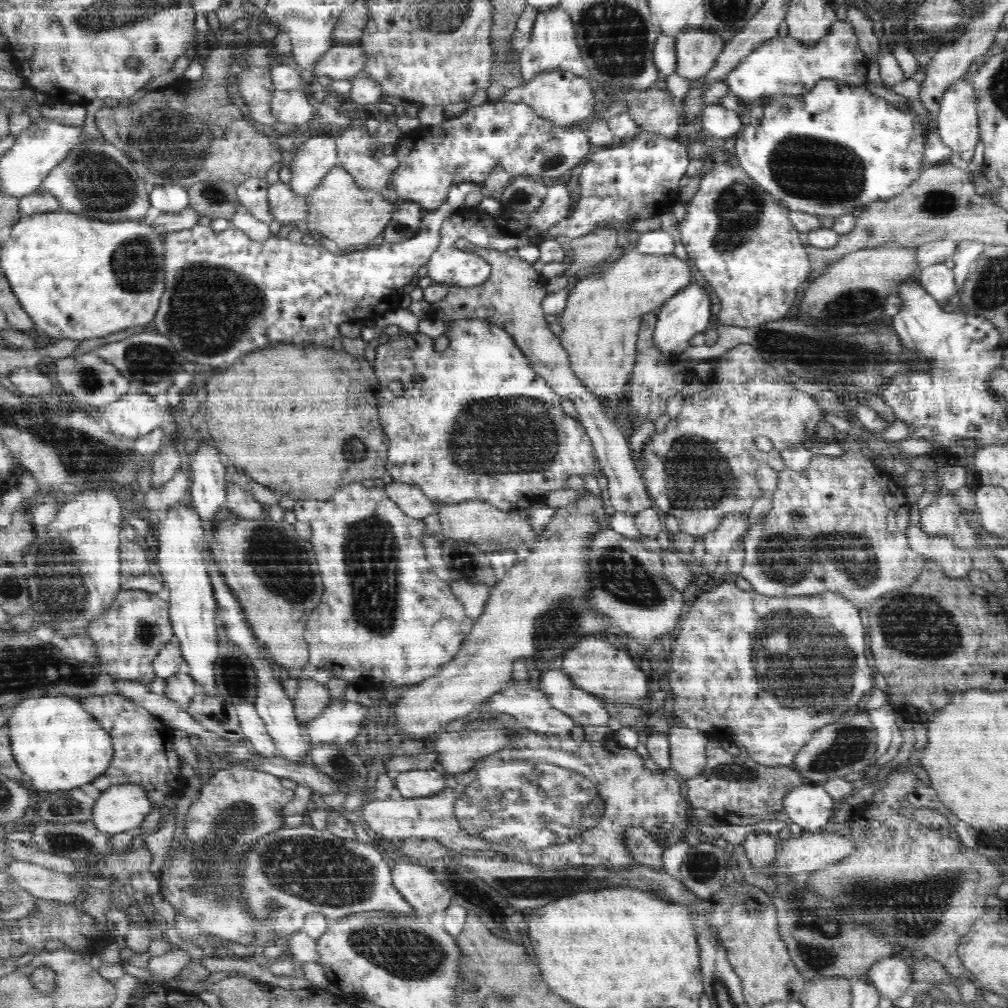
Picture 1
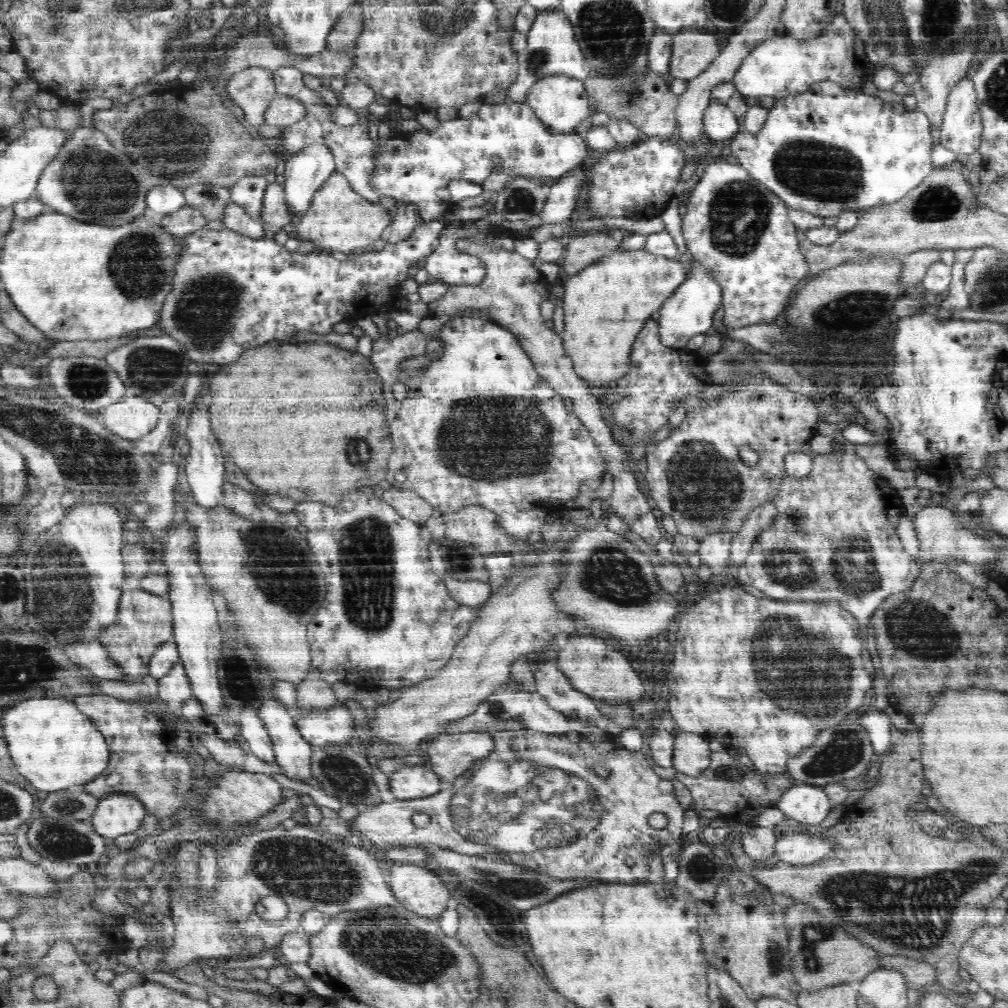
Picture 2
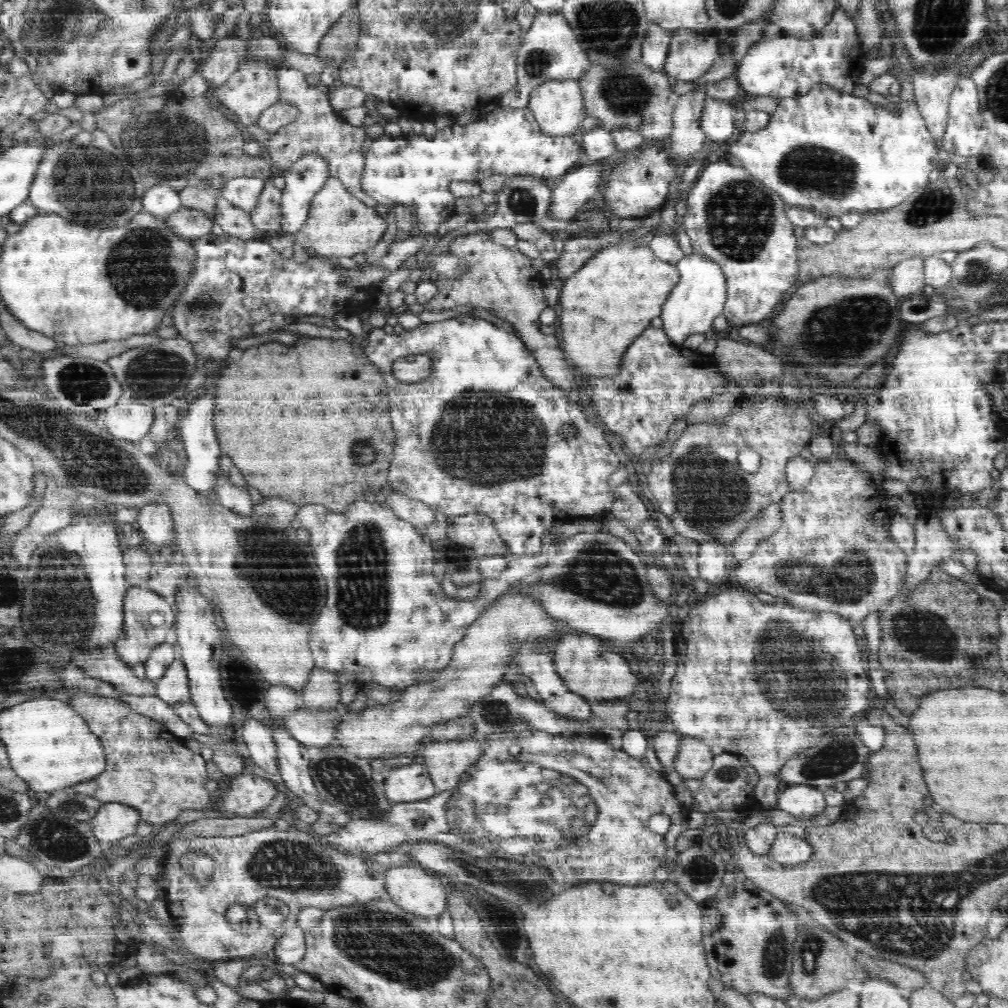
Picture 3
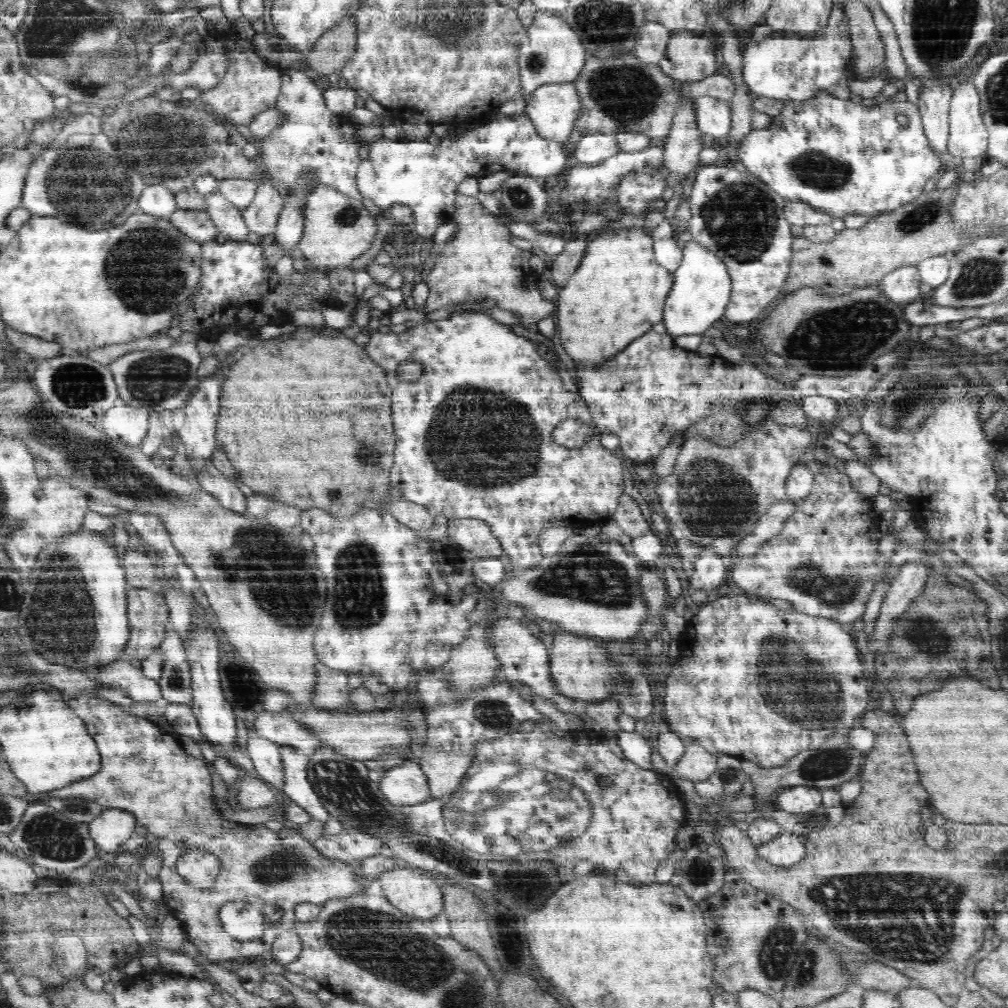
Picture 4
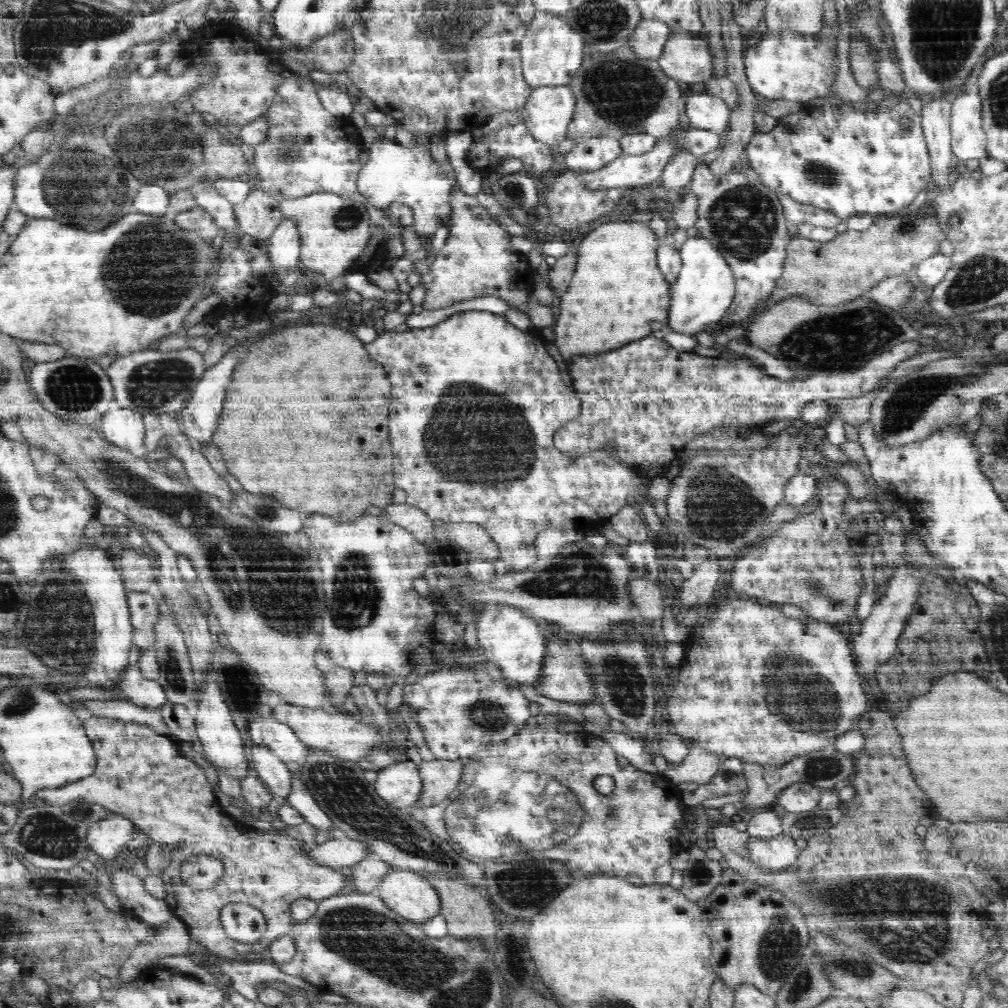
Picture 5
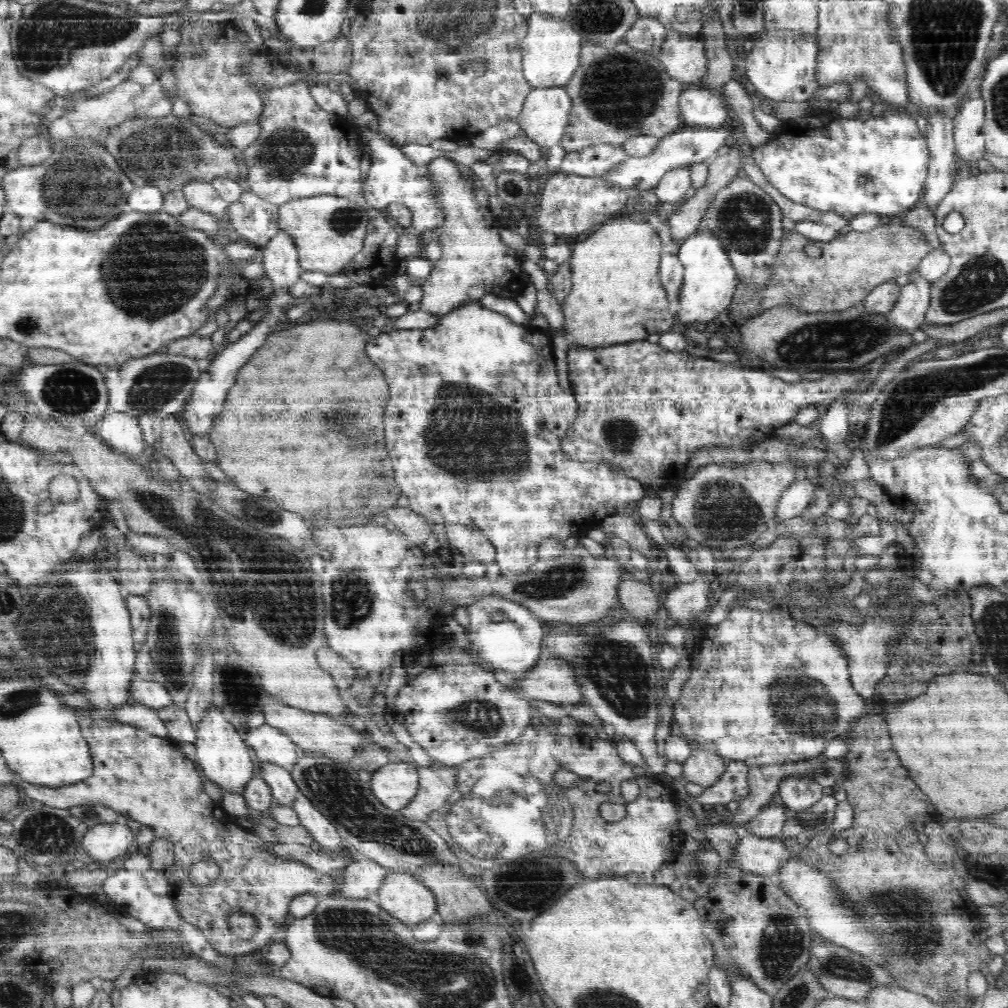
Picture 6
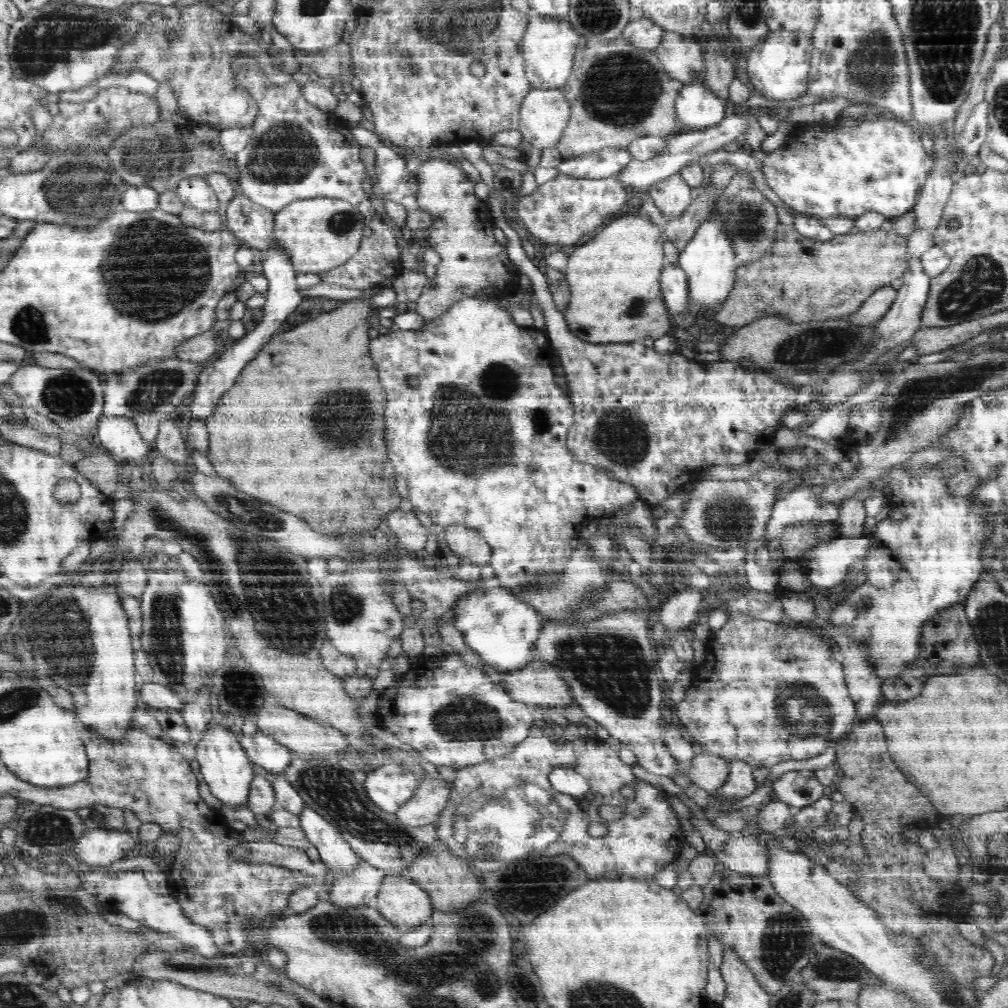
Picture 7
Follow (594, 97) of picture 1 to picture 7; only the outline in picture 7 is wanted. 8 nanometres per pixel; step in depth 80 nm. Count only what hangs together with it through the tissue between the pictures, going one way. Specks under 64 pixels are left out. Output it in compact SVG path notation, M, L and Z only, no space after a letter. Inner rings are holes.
M531 87L519 110L519 130L523 142L541 150L556 147L570 118L570 103L562 91Z

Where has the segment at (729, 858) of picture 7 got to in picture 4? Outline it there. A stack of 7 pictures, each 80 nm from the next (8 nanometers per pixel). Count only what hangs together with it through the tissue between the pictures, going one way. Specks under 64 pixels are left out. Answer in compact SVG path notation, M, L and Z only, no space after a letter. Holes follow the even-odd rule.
M781 832L771 841L758 845L756 853L774 866L789 867L806 856L806 845L792 833Z

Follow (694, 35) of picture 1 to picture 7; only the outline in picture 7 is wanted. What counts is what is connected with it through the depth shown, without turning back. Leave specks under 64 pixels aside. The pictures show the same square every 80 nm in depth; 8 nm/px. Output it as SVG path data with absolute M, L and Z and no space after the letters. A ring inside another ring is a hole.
M665 31L655 53L665 71L679 82L695 83L702 78L705 64L703 47L698 42Z

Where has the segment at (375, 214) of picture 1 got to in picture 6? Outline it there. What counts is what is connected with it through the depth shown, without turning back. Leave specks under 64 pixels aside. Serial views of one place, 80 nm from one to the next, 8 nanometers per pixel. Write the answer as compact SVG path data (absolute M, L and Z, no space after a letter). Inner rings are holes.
M332 194L299 198L279 207L278 229L293 240L297 248L299 265L306 271L320 271L336 275L349 264L368 239L366 227L369 211L356 202Z

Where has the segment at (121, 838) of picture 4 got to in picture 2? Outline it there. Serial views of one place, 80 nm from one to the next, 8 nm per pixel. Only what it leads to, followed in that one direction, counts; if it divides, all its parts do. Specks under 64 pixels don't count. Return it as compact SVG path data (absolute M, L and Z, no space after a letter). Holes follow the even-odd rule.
M114 792L112 796L108 794L99 799L90 819L95 831L112 841L117 836L138 830L146 813L145 806L135 796Z

